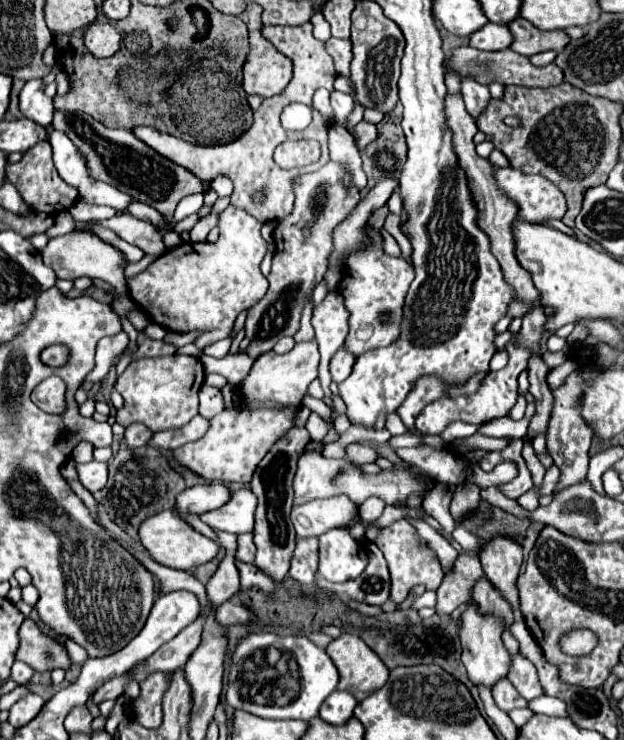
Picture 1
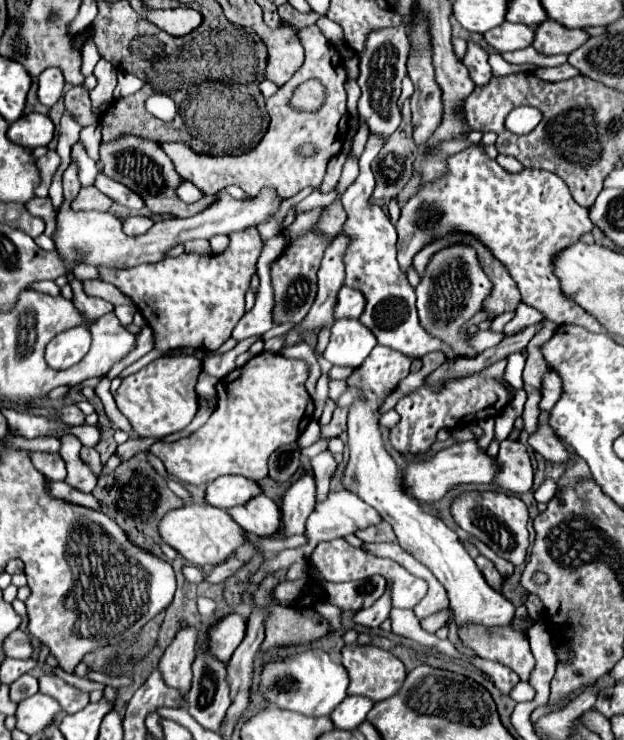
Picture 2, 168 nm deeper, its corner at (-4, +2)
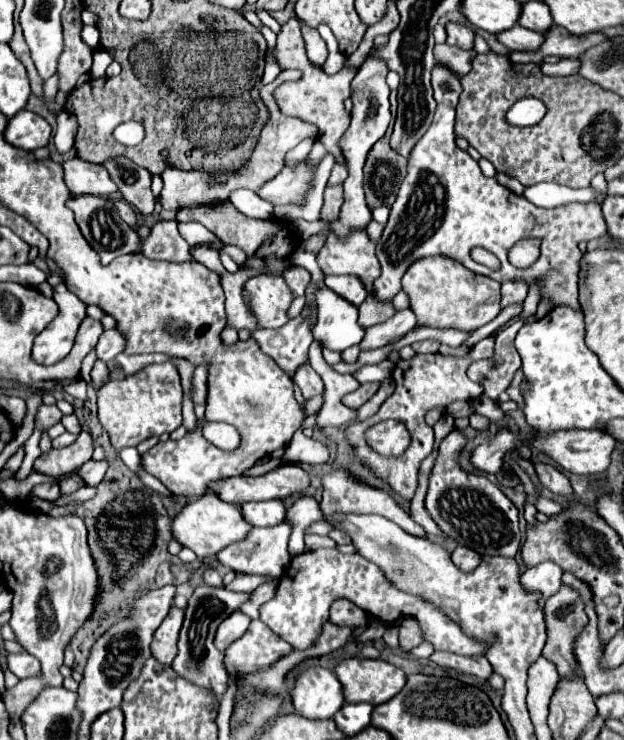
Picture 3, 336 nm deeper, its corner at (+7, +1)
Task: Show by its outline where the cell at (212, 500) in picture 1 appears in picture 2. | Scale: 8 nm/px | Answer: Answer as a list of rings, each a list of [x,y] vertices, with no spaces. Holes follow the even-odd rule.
[[[221,476],[207,486],[205,502],[215,508],[231,508],[245,504],[257,494],[261,494],[261,490],[253,480],[247,480],[243,476]]]

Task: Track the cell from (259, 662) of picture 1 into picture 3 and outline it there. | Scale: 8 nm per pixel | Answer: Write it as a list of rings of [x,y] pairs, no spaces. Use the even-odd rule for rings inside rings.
[[[310,667],[298,677],[292,691],[292,703],[308,719],[332,719],[344,705],[338,677],[324,667]]]

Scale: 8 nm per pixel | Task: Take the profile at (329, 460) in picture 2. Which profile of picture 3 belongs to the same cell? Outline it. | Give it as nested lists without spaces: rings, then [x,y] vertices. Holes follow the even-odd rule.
[[[300,497],[286,515],[288,525],[292,525],[292,537],[290,537],[290,545],[288,551],[292,553],[292,557],[304,553],[304,531],[314,523],[320,521],[322,513],[320,513],[320,505],[312,499],[312,497]]]

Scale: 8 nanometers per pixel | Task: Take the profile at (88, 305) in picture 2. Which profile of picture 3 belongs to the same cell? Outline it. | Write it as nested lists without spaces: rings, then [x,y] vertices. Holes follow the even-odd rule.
[[[64,283],[54,287],[54,301],[58,303],[60,313],[34,339],[32,347],[32,359],[46,366],[58,362],[72,349],[80,321],[86,317],[86,305],[74,293],[70,293]]]

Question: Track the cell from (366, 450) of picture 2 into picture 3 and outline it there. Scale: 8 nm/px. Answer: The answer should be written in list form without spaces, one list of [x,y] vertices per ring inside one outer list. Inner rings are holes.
[[[338,471],[338,473],[332,473],[332,475],[326,475],[324,477],[324,497],[320,501],[320,509],[322,509],[322,515],[324,517],[330,517],[332,513],[376,513],[376,515],[382,515],[382,517],[388,517],[390,521],[398,523],[404,531],[412,533],[412,535],[418,535],[418,537],[426,537],[426,531],[414,523],[410,519],[410,515],[406,511],[402,511],[398,507],[398,503],[384,491],[380,489],[372,489],[364,483],[358,483],[356,479],[352,479],[350,475],[346,475],[344,471]]]

